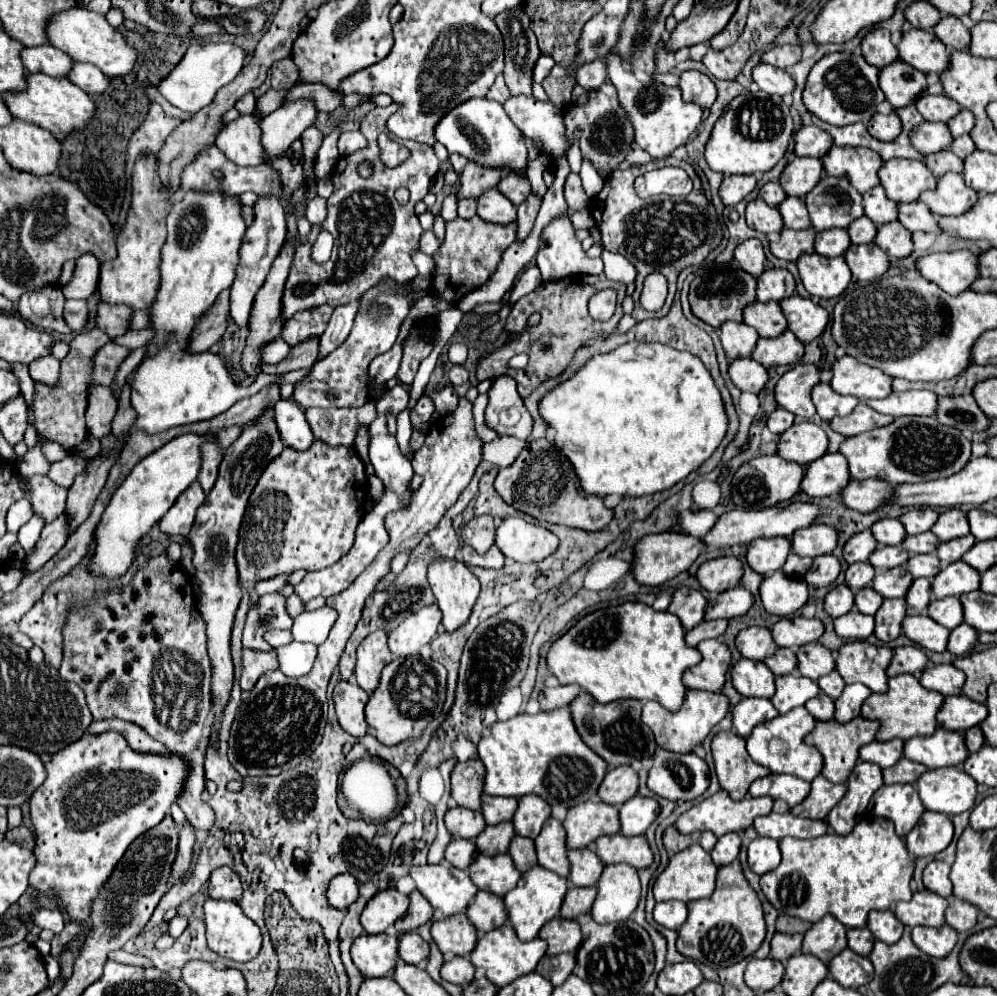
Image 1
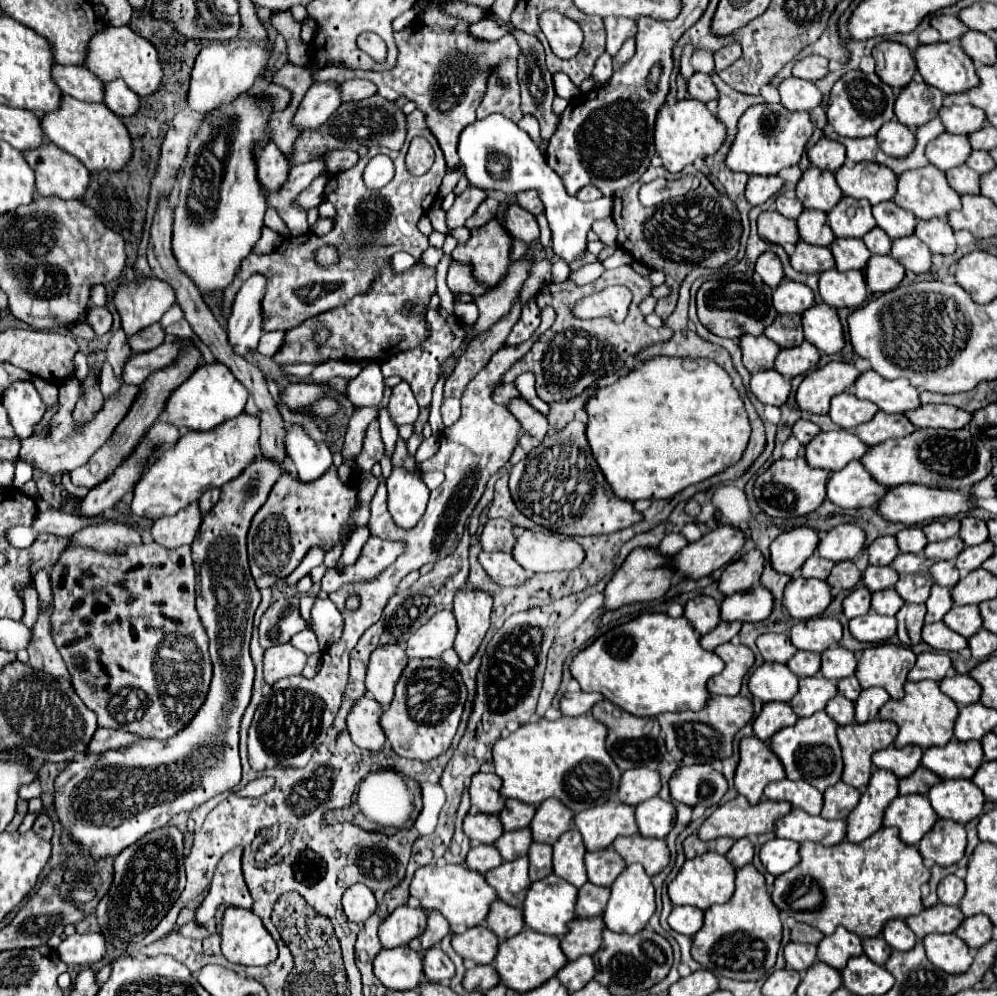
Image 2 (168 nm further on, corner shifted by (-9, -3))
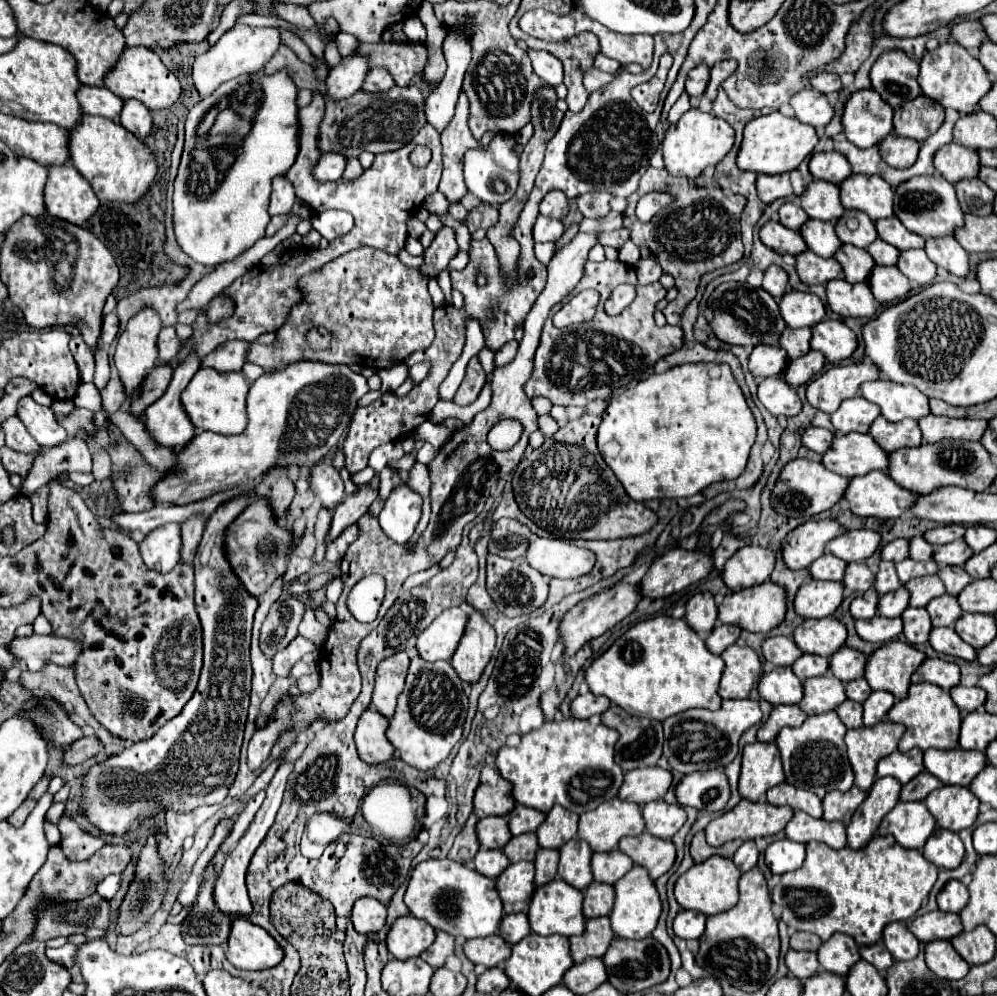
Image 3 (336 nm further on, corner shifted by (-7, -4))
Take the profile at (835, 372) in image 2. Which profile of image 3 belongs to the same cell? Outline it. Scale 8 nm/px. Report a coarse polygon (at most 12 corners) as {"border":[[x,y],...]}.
{"border":[[875,364],[833,366],[807,386],[807,400],[833,414],[879,380]]}

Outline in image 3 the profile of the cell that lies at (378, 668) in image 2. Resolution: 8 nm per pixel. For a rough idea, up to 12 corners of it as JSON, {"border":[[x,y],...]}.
{"border":[[407,652],[377,668],[373,706],[391,718],[409,668]]}

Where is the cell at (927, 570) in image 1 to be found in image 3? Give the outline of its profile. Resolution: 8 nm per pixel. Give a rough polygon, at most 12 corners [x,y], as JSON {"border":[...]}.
{"border":[[961,566],[939,570],[947,594],[959,592],[973,582]]}

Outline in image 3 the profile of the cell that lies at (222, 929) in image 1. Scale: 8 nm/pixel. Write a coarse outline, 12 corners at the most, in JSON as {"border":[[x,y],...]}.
{"border":[[235,918],[225,948],[241,970],[267,970],[283,948],[247,918]]}

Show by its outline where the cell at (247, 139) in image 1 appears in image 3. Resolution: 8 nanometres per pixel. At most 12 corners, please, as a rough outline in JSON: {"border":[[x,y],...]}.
{"border":[[285,176],[273,180],[271,216],[289,214],[295,190]]}

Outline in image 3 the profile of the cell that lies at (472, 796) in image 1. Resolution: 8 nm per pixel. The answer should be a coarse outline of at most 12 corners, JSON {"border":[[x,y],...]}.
{"border":[[511,782],[481,784],[475,814],[509,816],[515,808]]}

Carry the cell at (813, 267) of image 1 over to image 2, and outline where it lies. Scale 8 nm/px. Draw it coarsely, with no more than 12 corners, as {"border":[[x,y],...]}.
{"border":[[829,269],[819,275],[819,293],[835,309],[867,299],[861,271]]}

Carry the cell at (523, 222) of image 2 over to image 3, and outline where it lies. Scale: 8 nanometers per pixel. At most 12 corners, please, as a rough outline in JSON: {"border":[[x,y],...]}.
{"border":[[539,216],[535,242],[557,242],[565,232],[561,220]]}

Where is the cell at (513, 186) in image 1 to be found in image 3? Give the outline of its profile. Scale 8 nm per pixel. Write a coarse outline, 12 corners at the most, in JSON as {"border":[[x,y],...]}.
{"border":[[553,190],[543,198],[543,216],[561,220],[569,212],[569,198]]}

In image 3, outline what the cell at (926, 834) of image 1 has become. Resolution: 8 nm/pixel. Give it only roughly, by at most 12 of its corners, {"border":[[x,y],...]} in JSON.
{"border":[[935,828],[923,854],[939,868],[957,868],[965,848],[955,832]]}

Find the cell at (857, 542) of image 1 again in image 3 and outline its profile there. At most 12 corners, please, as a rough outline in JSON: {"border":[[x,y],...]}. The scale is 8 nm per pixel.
{"border":[[897,538],[881,550],[883,560],[909,558],[909,540]]}

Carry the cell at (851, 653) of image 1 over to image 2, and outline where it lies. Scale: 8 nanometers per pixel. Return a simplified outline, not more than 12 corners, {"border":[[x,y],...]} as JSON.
{"border":[[883,643],[861,651],[861,687],[903,697],[915,665],[909,647]]}

